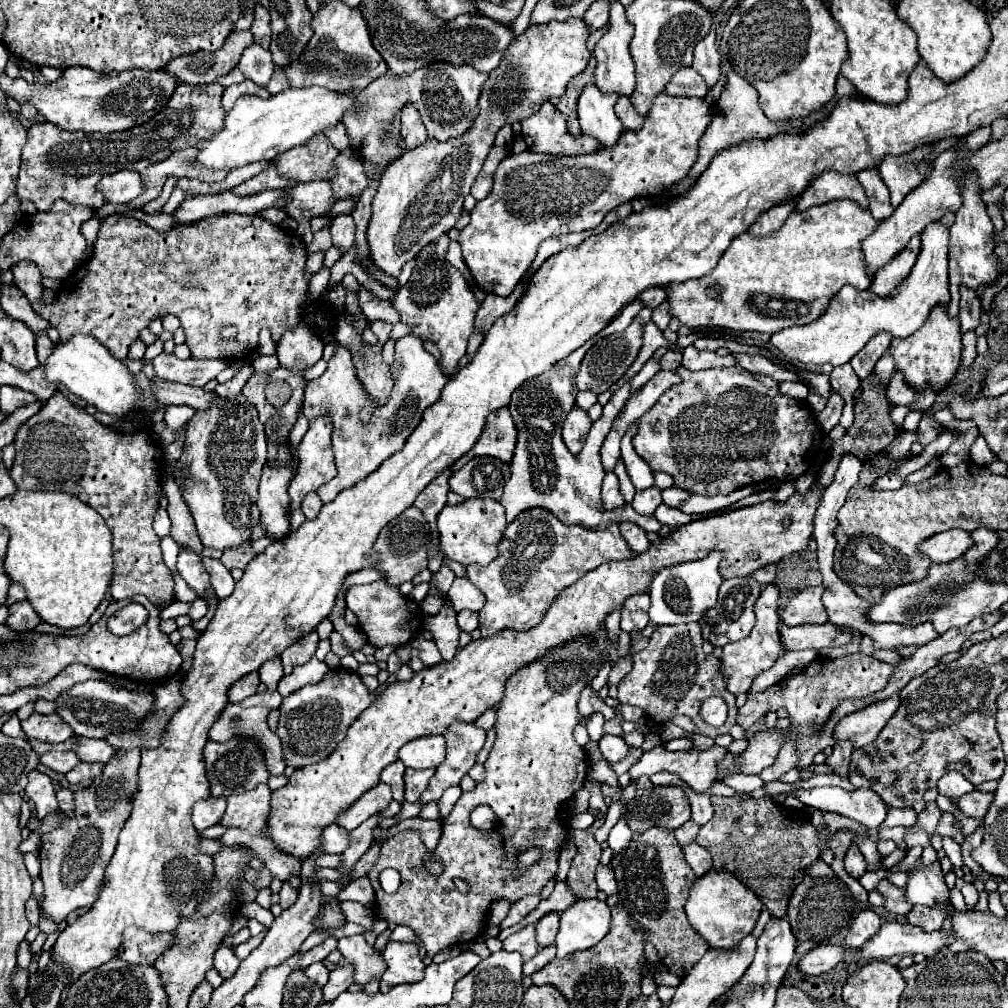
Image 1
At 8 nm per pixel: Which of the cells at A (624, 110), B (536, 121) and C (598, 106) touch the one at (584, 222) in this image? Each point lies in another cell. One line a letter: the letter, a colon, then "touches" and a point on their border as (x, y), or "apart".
A: touches (639, 128)
B: touches (563, 155)
C: touches (616, 143)

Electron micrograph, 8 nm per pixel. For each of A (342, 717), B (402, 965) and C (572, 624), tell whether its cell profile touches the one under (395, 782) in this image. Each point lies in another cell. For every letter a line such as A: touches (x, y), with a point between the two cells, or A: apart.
A: apart
B: apart
C: touches (386, 766)

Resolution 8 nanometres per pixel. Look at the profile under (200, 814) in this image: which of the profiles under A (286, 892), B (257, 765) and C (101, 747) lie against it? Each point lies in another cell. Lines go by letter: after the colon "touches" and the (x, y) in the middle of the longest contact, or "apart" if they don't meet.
A: apart
B: touches (217, 797)
C: apart

